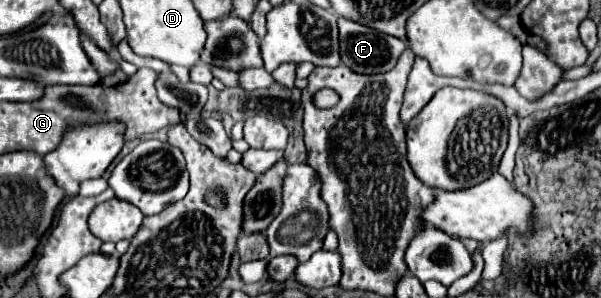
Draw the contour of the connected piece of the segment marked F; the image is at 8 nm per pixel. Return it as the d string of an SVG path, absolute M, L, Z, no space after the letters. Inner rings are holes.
M338 17L338 27L340 27L340 61L346 67L350 67L354 73L362 73L362 75L386 73L394 69L398 57L406 49L406 43L402 39L386 35L382 31L376 31L372 27L366 27L346 17Z

